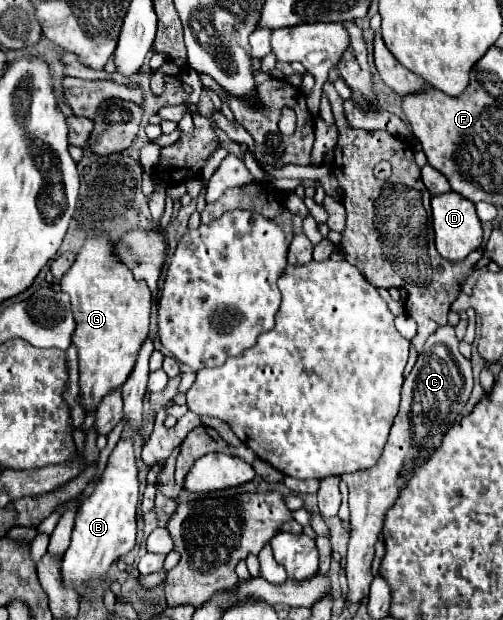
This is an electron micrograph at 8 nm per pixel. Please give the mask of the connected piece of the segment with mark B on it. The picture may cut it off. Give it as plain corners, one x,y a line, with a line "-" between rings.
120,440
112,450
106,470
100,482
94,486
92,494
84,498
78,506
76,524
72,530
72,542
62,560
62,576
74,590
80,584
96,584
110,564
130,552
136,544
136,506
138,506
138,468
134,456
134,444
130,440

